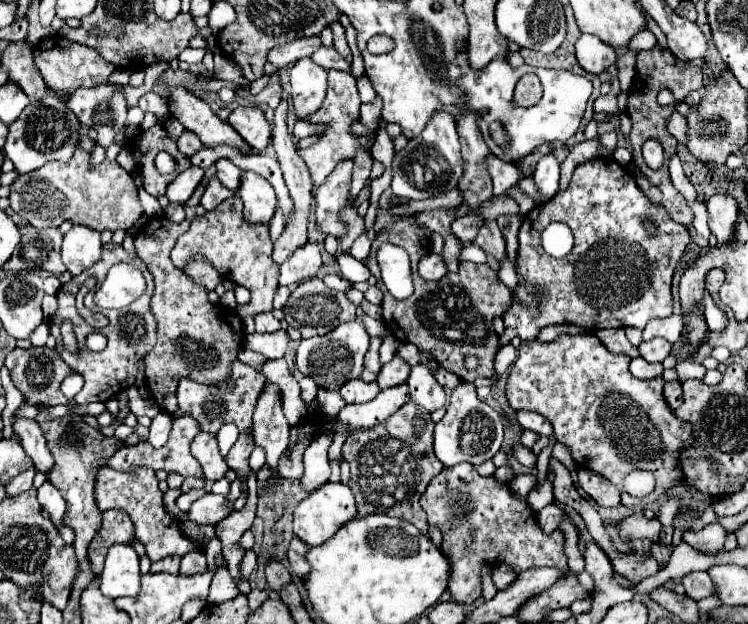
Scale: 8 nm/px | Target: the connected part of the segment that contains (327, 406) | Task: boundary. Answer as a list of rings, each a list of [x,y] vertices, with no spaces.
[[[317,388],[317,402],[319,402],[321,412],[323,414],[329,414],[333,418],[345,406],[345,400],[337,392],[331,392],[327,388]]]

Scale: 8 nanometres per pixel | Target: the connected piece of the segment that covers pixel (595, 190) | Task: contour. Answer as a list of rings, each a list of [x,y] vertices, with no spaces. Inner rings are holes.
[[[595,158],[595,160],[589,160],[589,162],[583,162],[575,168],[573,176],[571,176],[571,182],[565,190],[559,190],[549,202],[543,202],[543,204],[537,204],[531,212],[525,214],[523,218],[523,224],[521,224],[521,230],[519,230],[519,260],[517,260],[517,274],[518,274],[518,288],[512,296],[511,308],[509,312],[505,312],[503,320],[505,320],[505,334],[499,336],[499,344],[509,344],[511,338],[515,334],[519,334],[521,340],[533,340],[537,338],[537,334],[541,332],[541,328],[545,326],[551,326],[551,324],[575,324],[575,326],[581,326],[581,328],[589,328],[589,330],[599,330],[599,328],[627,328],[627,326],[635,326],[639,330],[645,328],[645,324],[653,318],[665,318],[665,316],[671,316],[673,314],[673,296],[671,296],[671,278],[673,278],[673,272],[679,264],[679,258],[683,256],[685,252],[685,246],[689,244],[689,232],[687,228],[683,228],[683,224],[677,224],[669,218],[669,214],[665,212],[663,206],[653,206],[645,194],[639,190],[639,186],[635,184],[635,178],[631,176],[631,172],[627,168],[623,168],[621,164],[617,164],[615,160],[611,158]],[[649,220],[653,222],[655,226],[655,234],[649,234],[643,226],[643,222]],[[551,222],[565,222],[567,226],[571,226],[573,230],[573,236],[575,236],[575,246],[573,250],[565,256],[565,258],[553,258],[549,256],[543,246],[541,246],[541,232],[545,226],[549,226]]]

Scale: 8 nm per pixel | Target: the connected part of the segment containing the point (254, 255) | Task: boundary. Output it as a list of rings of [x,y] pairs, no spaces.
[[[231,196],[223,200],[215,210],[209,210],[191,222],[191,228],[177,240],[175,248],[171,250],[171,260],[177,268],[185,268],[193,260],[193,256],[201,256],[209,264],[213,264],[219,274],[231,278],[231,282],[239,286],[245,286],[251,292],[251,302],[245,306],[237,306],[235,312],[241,318],[253,318],[261,312],[271,312],[273,296],[279,288],[279,266],[271,258],[273,244],[267,232],[269,226],[265,224],[247,224],[243,220],[243,202],[239,200],[239,196]]]

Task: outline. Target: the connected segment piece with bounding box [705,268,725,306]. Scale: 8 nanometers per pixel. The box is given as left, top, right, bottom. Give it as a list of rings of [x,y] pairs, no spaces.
[[[713,268],[713,270],[711,270],[711,272],[707,272],[707,276],[705,276],[705,288],[711,292],[711,298],[715,300],[715,304],[717,304],[717,306],[721,304],[717,290],[719,290],[719,286],[723,284],[723,280],[725,280],[725,272],[723,272],[723,270],[719,270],[719,268]]]

